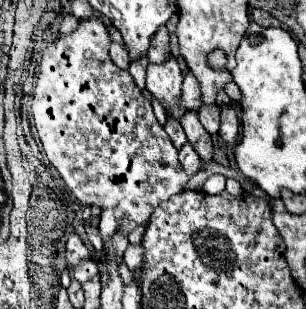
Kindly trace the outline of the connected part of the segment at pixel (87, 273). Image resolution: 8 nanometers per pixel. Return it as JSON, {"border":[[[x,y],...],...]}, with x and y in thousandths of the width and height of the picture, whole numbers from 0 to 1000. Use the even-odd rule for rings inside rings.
{"border":[[[265,841],[265,854],[252,854],[252,861],[239,861],[239,867],[225,867],[225,893],[239,900],[239,906],[252,906],[252,913],[284,913],[284,906],[297,906],[304,893],[317,893],[324,887],[324,874],[317,874],[317,854],[310,854],[310,841]]]}

